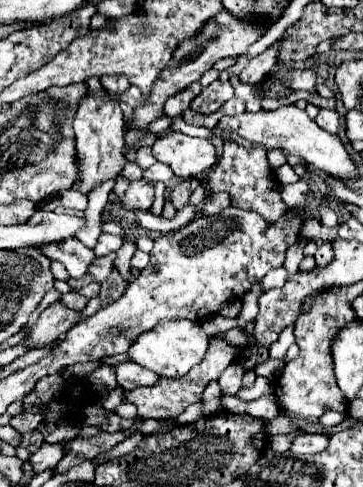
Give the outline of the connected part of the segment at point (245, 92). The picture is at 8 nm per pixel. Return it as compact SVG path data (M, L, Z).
M239 73L231 75L229 81L231 81L233 89L235 89L235 95L245 101L245 111L249 111L249 113L263 111L261 103L265 99L265 89L261 85L257 85L257 83L253 83L253 85L251 83L241 83Z

